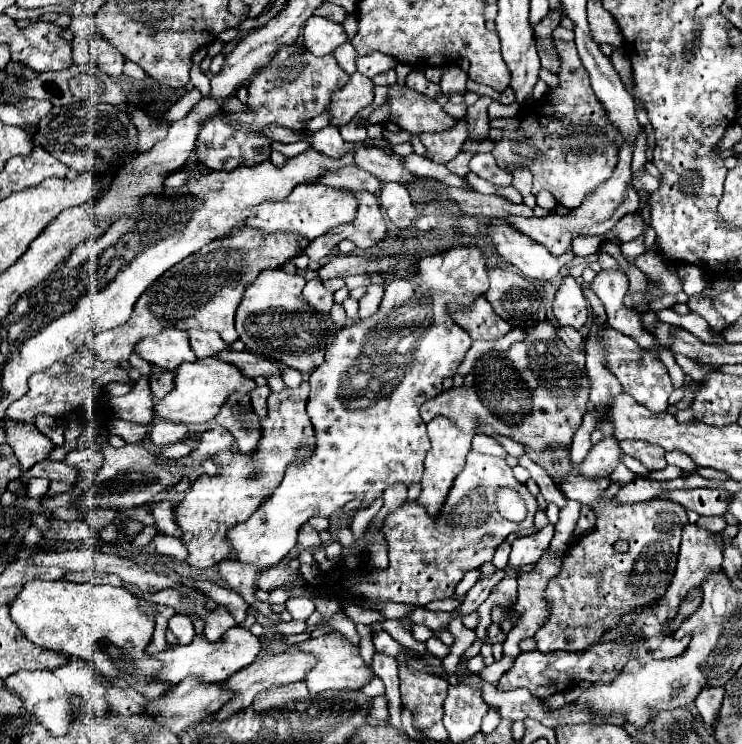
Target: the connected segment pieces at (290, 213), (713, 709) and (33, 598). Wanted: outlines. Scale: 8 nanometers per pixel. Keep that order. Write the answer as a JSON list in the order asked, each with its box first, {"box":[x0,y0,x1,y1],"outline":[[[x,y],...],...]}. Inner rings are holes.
[{"box":[245,183,357,241],"outline":[[[323,183],[299,185],[289,193],[289,197],[285,201],[259,205],[257,215],[247,219],[245,225],[261,229],[265,233],[299,231],[301,235],[305,235],[307,239],[313,241],[315,237],[321,237],[321,235],[329,233],[333,227],[351,223],[355,219],[355,211],[357,211],[357,199],[347,189],[333,189],[333,187],[327,187]]]},{"box":[695,687,723,725],"outline":[[[705,687],[705,691],[701,691],[701,695],[697,695],[695,707],[705,723],[709,723],[709,725],[715,723],[715,715],[721,707],[721,701],[723,701],[723,687]]]},{"box":[11,579,173,699],"outline":[[[65,579],[33,581],[11,603],[11,619],[31,643],[43,649],[81,657],[93,663],[103,675],[125,675],[125,685],[139,691],[145,699],[157,699],[173,687],[171,683],[153,683],[149,679],[161,667],[161,661],[145,653],[155,621],[139,609],[139,597],[125,587],[69,583]]]}]

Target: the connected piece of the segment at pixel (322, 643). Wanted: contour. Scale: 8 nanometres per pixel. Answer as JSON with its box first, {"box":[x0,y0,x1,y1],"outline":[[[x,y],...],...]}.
{"box":[299,631,373,695],"outline":[[[333,631],[333,633],[319,635],[315,639],[309,639],[309,641],[301,643],[299,649],[307,651],[307,653],[313,653],[319,659],[317,665],[305,677],[305,683],[307,683],[307,687],[313,695],[317,695],[321,691],[327,691],[327,689],[335,689],[335,691],[339,691],[339,689],[361,689],[373,677],[373,671],[365,665],[363,657],[359,653],[359,647],[351,645],[341,633]]]}

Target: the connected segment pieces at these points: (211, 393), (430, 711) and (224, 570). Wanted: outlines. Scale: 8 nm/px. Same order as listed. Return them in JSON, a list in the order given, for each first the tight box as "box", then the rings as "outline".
[{"box":[155,357,255,425],"outline":[[[209,357],[209,359],[201,359],[195,363],[183,363],[177,369],[177,377],[175,377],[175,387],[169,395],[165,395],[157,407],[155,407],[155,415],[159,419],[165,421],[173,421],[173,423],[185,423],[185,425],[193,425],[193,423],[207,423],[211,421],[219,407],[225,405],[225,401],[233,395],[233,393],[241,393],[241,395],[249,395],[253,391],[255,381],[245,377],[237,367],[233,367],[231,363],[225,363],[221,359]]]},{"box":[396,651,447,727],"outline":[[[402,651],[396,656],[399,679],[401,679],[401,701],[403,701],[403,707],[407,707],[413,713],[415,725],[429,727],[429,725],[441,721],[441,717],[443,717],[443,701],[447,695],[447,681],[441,677],[435,677],[435,675],[425,675],[423,671],[409,671],[405,662],[416,658],[418,657],[415,653],[409,651]]]},{"box":[219,559,257,605],"outline":[[[223,559],[219,563],[221,577],[231,585],[233,591],[237,591],[249,605],[253,605],[255,599],[255,583],[257,583],[257,567],[245,567],[245,563],[229,563],[229,559]]]}]

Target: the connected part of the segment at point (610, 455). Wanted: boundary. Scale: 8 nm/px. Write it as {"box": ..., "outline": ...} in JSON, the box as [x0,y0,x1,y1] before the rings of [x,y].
{"box":[577,421,619,479],"outline":[[[601,421],[599,429],[605,433],[605,441],[593,445],[589,455],[577,465],[577,471],[585,475],[587,479],[597,479],[597,477],[609,477],[619,463],[619,443],[613,437],[613,425],[609,421]]]}

